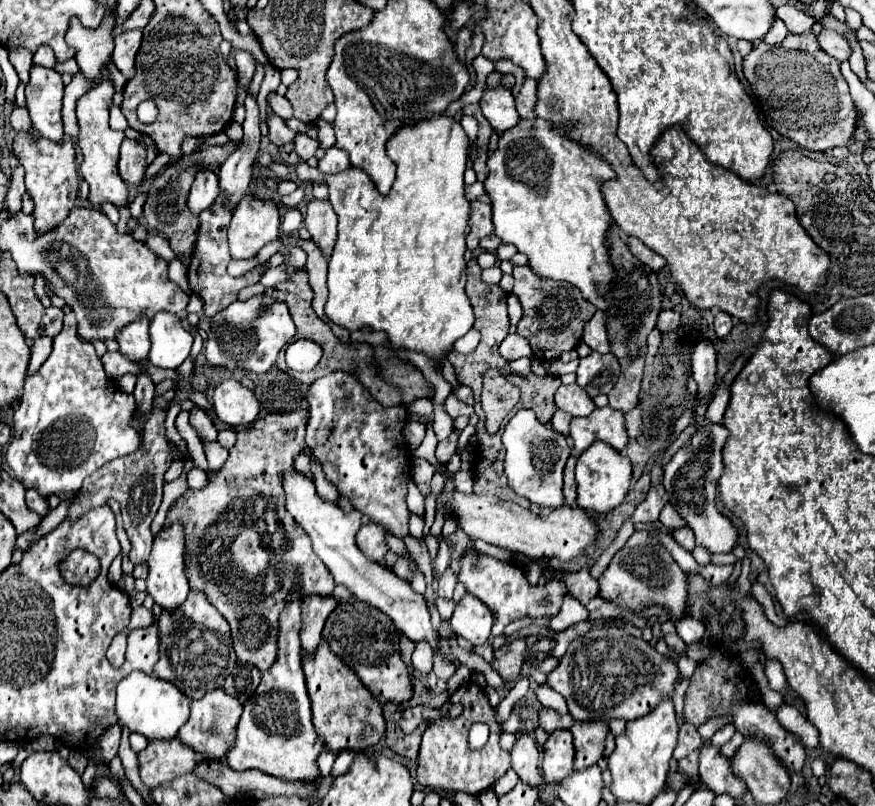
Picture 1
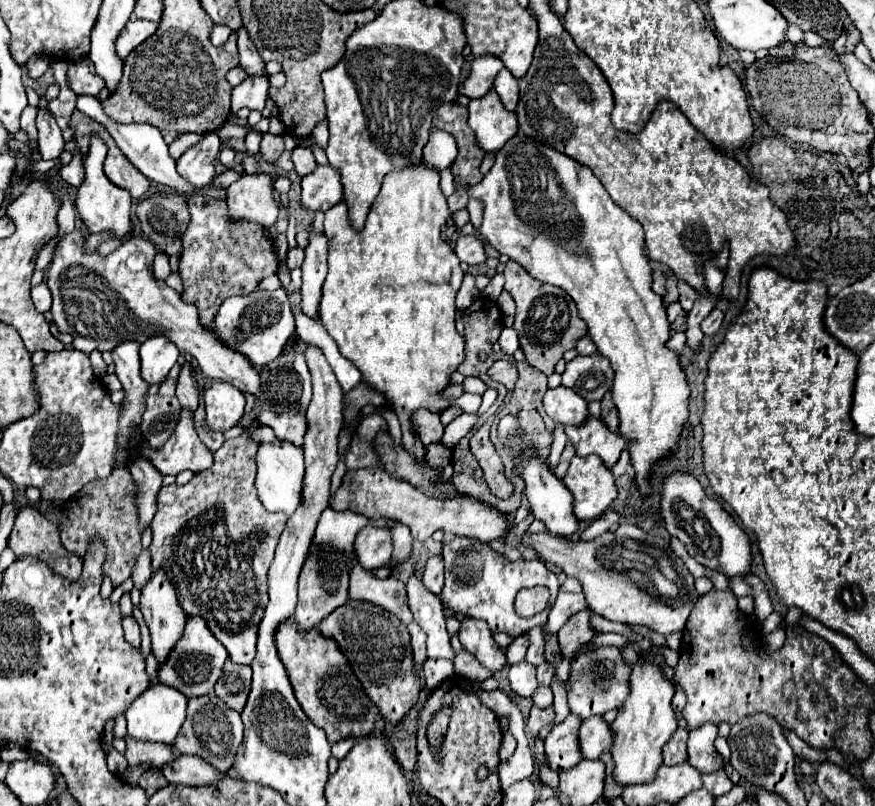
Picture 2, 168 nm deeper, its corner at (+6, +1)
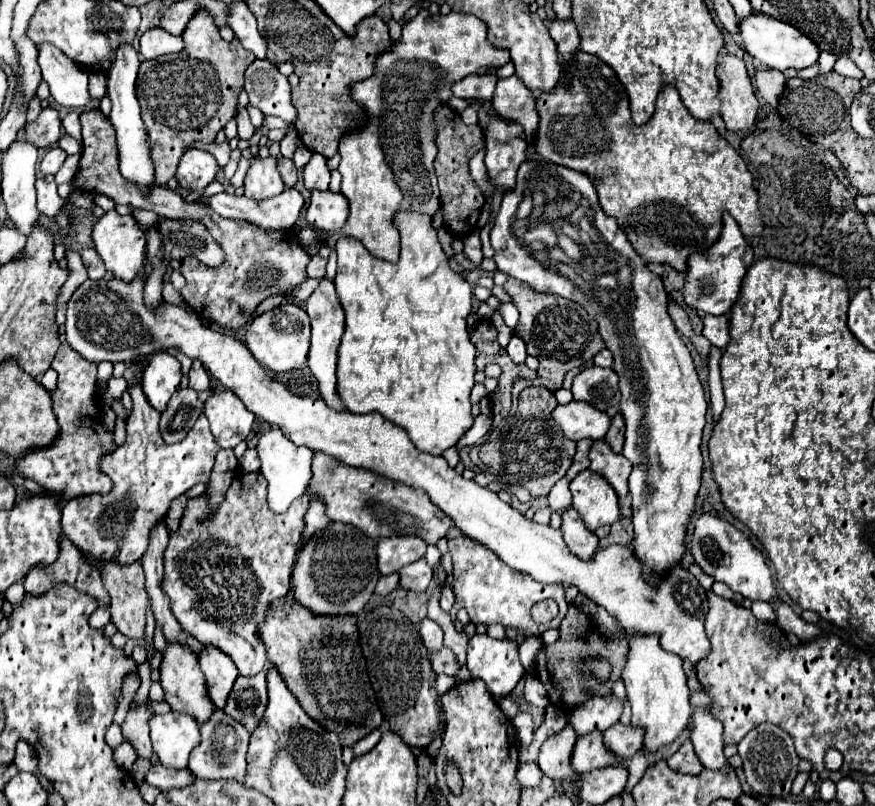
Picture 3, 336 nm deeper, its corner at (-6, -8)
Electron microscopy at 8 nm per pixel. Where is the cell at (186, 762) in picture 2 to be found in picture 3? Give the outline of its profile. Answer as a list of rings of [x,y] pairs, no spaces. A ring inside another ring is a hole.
[[[153,764],[153,768],[147,772],[145,780],[151,786],[157,786],[161,790],[171,790],[171,788],[185,788],[191,782],[195,782],[195,774],[191,774],[191,770],[183,768],[183,770],[171,770],[165,768],[163,764]]]

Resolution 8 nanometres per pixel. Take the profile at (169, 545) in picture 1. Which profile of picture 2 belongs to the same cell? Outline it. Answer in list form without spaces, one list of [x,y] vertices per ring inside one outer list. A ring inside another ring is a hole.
[[[155,573],[141,593],[141,613],[151,633],[151,653],[163,665],[183,635],[187,615],[177,605],[175,589],[163,573]]]

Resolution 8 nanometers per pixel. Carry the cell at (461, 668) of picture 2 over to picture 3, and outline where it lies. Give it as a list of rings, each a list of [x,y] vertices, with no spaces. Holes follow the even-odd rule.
[[[443,648],[435,654],[431,654],[431,666],[437,674],[449,674],[449,676],[457,676],[457,672],[461,668],[455,654],[449,648]]]

